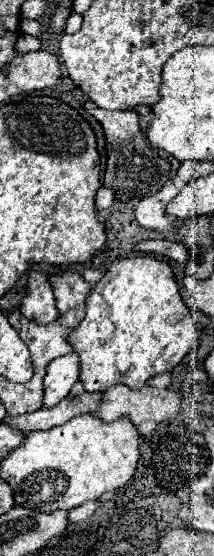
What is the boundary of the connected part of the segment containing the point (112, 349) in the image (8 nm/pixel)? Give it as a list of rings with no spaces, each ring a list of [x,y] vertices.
[[[153,256],[113,262],[87,298],[87,316],[69,336],[81,356],[79,380],[87,392],[103,392],[115,384],[141,388],[155,374],[171,372],[197,340],[195,320],[179,294],[171,266]]]

